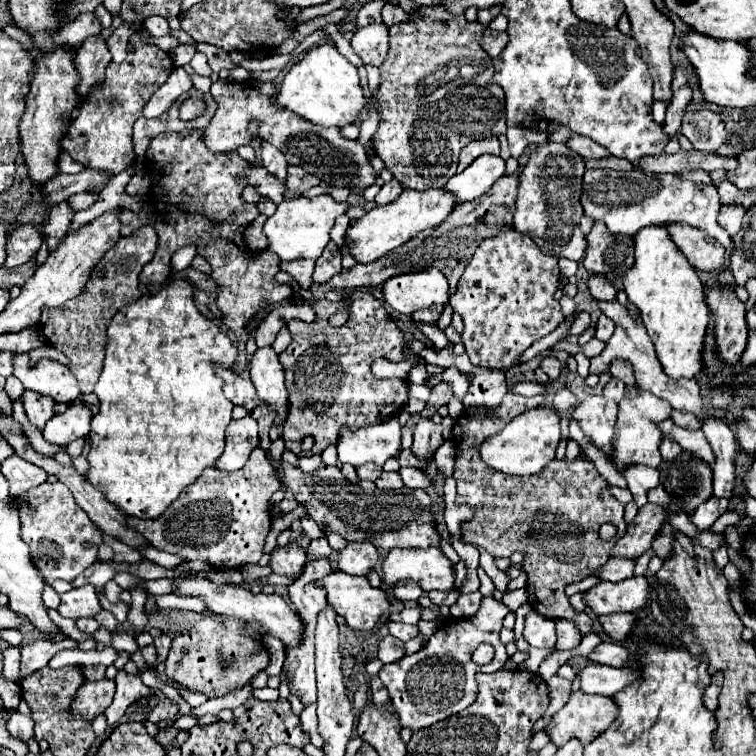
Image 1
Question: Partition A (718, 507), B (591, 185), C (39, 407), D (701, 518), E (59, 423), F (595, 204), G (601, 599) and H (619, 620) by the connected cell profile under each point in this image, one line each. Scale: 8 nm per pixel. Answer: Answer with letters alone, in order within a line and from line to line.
A D
B F
C
E
G
H

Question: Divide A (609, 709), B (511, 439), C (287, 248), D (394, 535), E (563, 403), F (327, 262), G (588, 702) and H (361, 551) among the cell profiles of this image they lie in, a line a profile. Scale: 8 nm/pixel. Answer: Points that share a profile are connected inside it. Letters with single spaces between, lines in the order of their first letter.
A G
B
C
D
E
F
H

